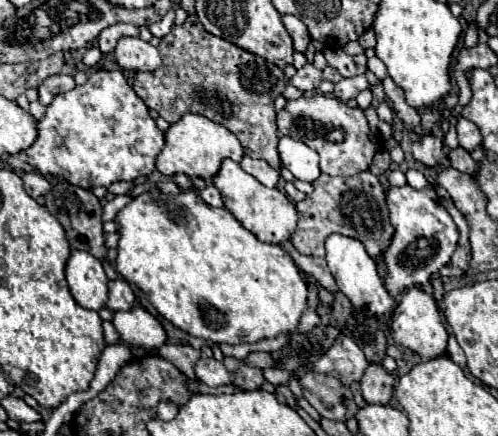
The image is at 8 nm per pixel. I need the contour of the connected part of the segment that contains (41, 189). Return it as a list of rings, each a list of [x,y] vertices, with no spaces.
[[[38,172],[24,174],[24,176],[22,176],[22,180],[24,180],[24,188],[28,190],[28,194],[30,194],[32,198],[44,196],[44,194],[50,190],[50,184],[48,184],[48,180],[46,180],[42,174],[38,174]]]

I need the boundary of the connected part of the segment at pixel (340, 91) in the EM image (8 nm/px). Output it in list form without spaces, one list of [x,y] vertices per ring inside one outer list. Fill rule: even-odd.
[[[354,76],[354,78],[344,78],[336,84],[334,88],[334,96],[338,96],[340,100],[350,100],[350,98],[356,98],[358,92],[366,90],[370,84],[366,80],[366,76]]]

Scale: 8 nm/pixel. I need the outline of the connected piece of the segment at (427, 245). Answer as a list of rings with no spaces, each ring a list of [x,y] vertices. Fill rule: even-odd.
[[[410,184],[390,186],[386,192],[386,200],[390,208],[390,220],[396,230],[390,248],[384,252],[388,274],[386,288],[392,296],[396,296],[402,288],[420,284],[422,290],[432,294],[430,276],[450,262],[458,246],[458,228],[448,210],[442,206],[434,186],[426,186],[422,190],[416,190]]]

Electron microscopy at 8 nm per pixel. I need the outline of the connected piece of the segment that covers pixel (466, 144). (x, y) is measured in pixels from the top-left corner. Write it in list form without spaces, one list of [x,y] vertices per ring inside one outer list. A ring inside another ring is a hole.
[[[458,118],[456,122],[456,132],[458,132],[458,142],[464,150],[472,152],[476,148],[482,146],[482,136],[480,136],[480,130],[474,122],[466,120],[466,118]]]

